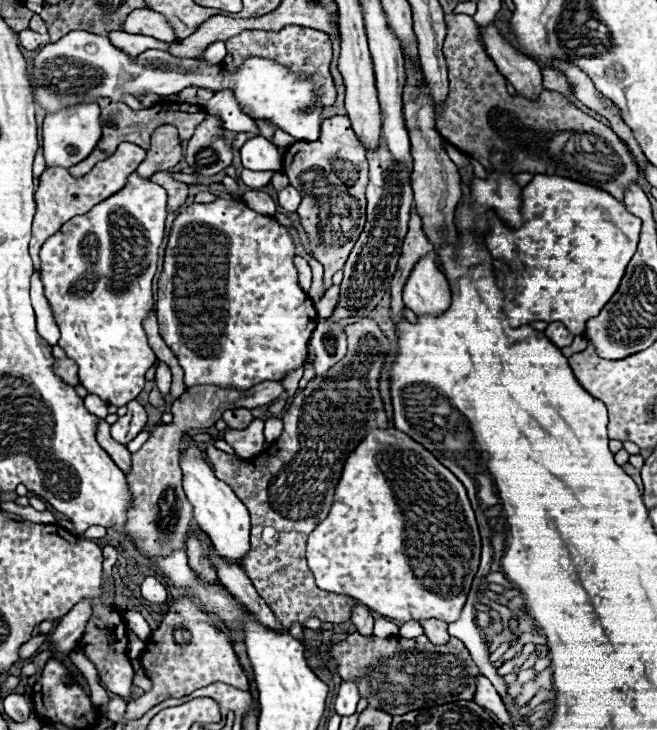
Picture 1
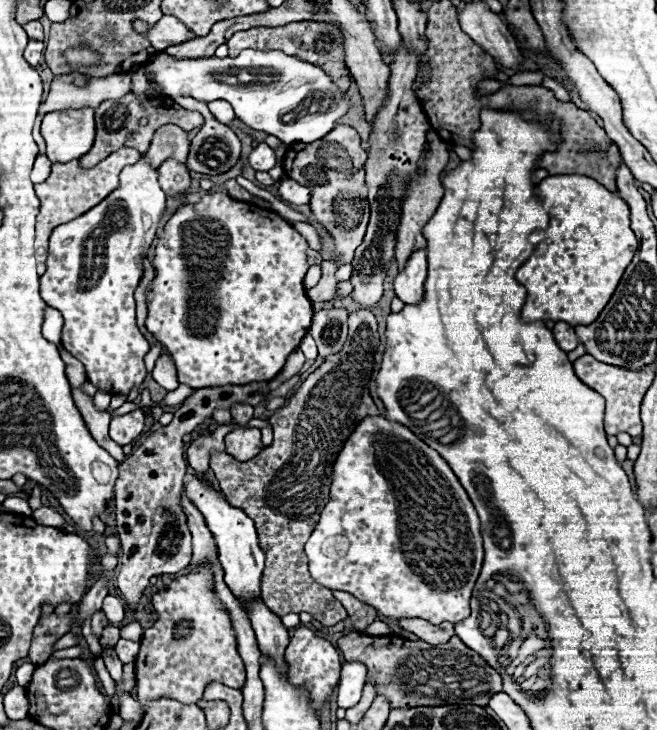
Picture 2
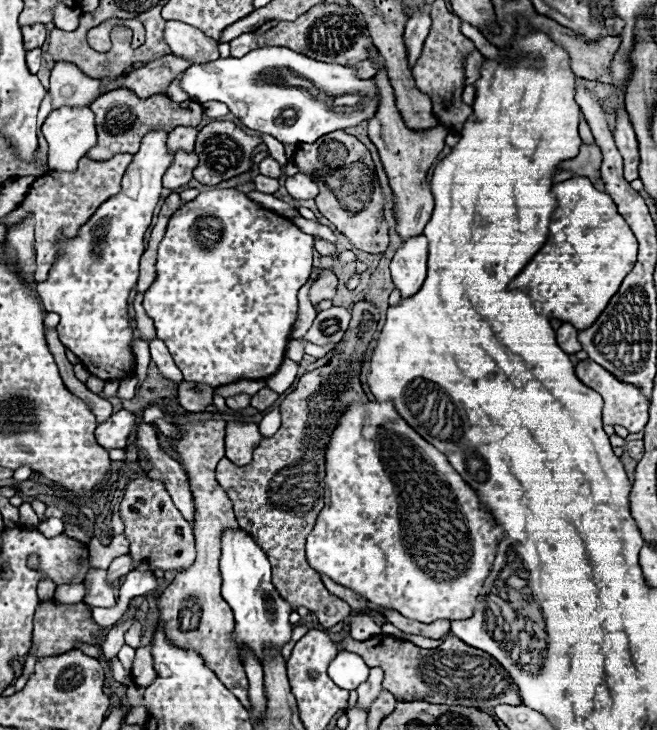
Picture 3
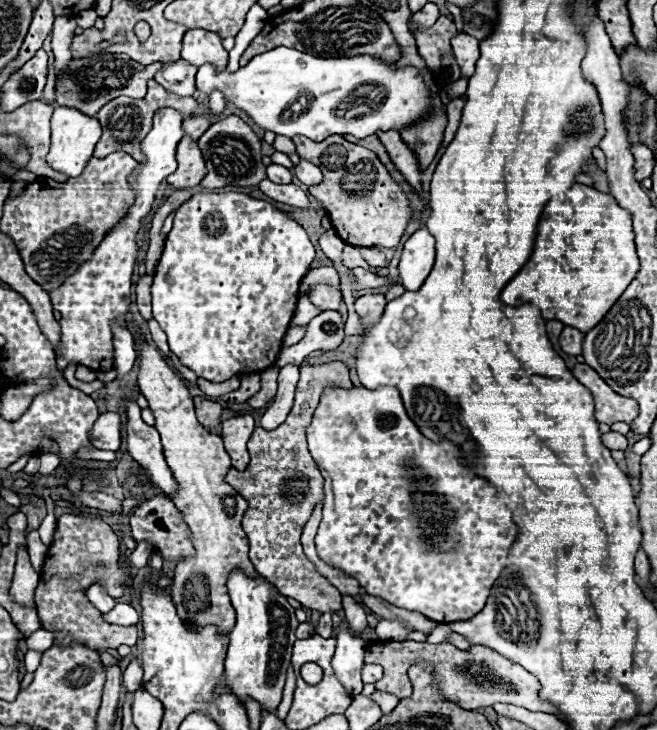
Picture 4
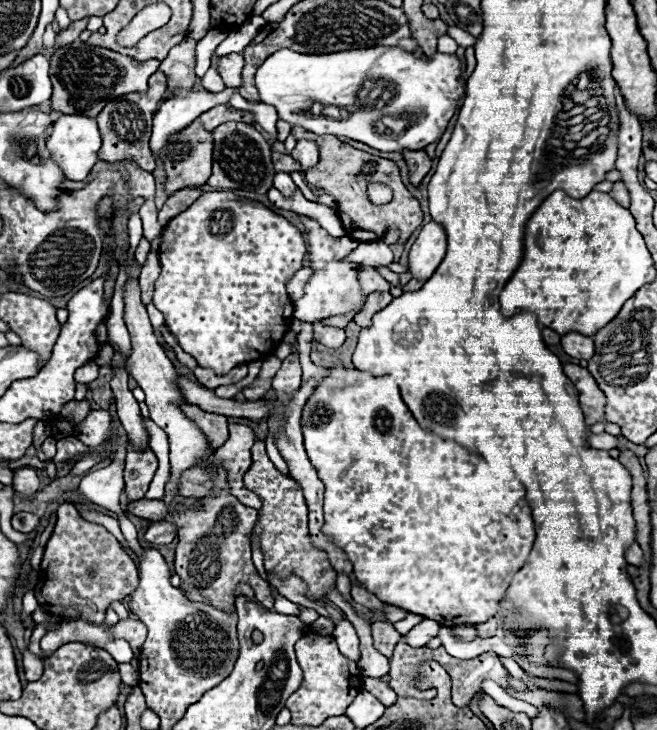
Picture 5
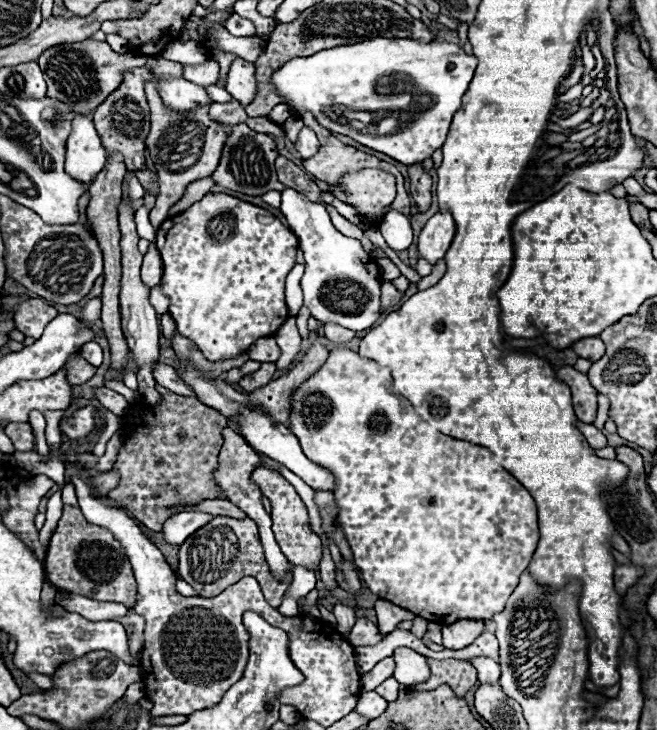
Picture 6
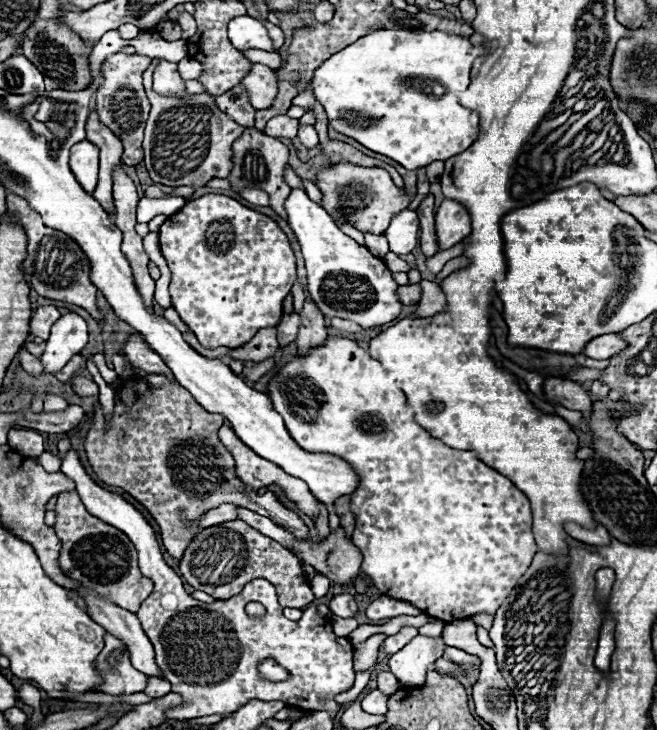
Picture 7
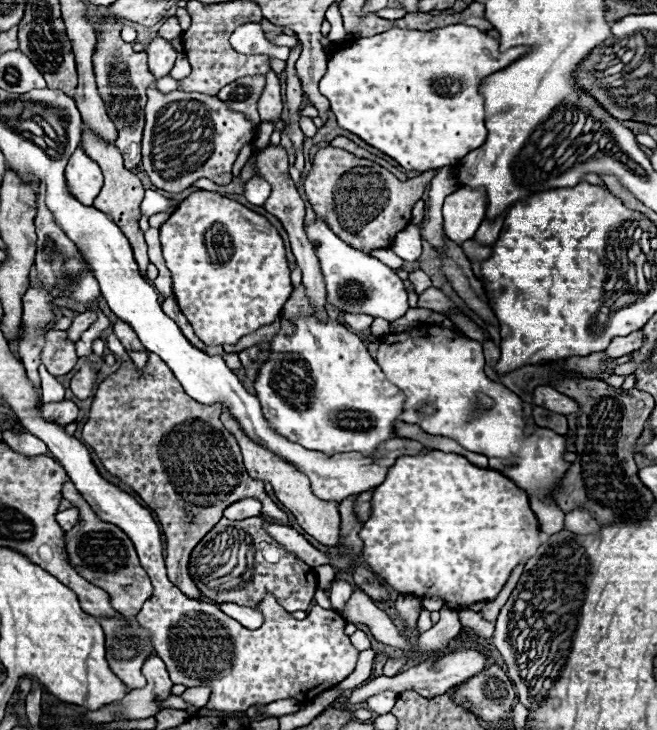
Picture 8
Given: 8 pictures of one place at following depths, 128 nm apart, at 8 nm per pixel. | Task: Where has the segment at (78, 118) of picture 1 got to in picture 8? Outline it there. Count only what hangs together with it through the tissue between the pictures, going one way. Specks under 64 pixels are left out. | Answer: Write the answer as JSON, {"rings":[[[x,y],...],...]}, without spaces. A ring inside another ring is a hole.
{"rings":[[[82,146],[76,148],[68,166],[66,180],[70,192],[82,200],[82,204],[92,204],[103,186],[103,175],[98,164],[84,152]]]}

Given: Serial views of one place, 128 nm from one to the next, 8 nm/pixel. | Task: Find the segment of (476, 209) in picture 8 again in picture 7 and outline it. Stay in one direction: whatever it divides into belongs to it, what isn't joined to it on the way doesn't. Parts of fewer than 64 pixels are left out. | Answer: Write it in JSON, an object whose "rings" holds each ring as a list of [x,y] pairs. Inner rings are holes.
{"rings":[[[444,200],[436,212],[438,248],[446,250],[462,242],[470,234],[470,216],[458,202]]]}

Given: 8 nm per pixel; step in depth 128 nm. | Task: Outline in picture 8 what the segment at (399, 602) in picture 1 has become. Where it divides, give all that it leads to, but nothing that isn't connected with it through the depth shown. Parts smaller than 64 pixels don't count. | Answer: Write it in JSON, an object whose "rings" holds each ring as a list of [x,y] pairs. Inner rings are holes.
{"rings":[[[304,316],[290,322],[294,324],[294,334],[290,338],[286,338],[282,332],[276,334],[270,344],[272,356],[262,364],[254,384],[262,412],[270,424],[274,424],[274,430],[278,430],[278,434],[286,436],[290,442],[302,444],[308,450],[326,452],[330,456],[340,452],[374,456],[382,442],[398,438],[394,432],[394,422],[398,422],[402,412],[402,390],[386,380],[364,342],[338,320],[328,318],[326,322],[318,322],[312,316]],[[430,450],[426,454],[400,456],[386,472],[386,480],[372,492],[372,514],[360,530],[364,562],[386,586],[398,594],[418,598],[438,596],[452,610],[470,608],[476,602],[494,600],[512,570],[534,556],[540,542],[540,528],[530,510],[528,496],[514,482],[496,470],[478,468],[462,454]]]}

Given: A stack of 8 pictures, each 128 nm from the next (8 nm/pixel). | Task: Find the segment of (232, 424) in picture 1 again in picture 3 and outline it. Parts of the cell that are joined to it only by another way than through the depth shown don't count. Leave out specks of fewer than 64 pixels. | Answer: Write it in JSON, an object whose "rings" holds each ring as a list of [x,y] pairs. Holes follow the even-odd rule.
{"rings":[[[236,394],[236,396],[226,398],[226,404],[232,410],[244,410],[244,408],[250,406],[250,396],[248,394]]]}

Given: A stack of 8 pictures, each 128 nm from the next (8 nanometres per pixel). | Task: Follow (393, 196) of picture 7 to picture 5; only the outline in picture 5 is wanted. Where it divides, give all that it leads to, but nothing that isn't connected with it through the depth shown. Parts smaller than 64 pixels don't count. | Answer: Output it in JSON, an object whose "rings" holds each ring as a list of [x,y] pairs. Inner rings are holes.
{"rings":[[[370,184],[368,188],[368,196],[370,200],[374,200],[374,204],[386,204],[386,200],[390,200],[392,192],[388,188],[384,188],[384,184]]]}

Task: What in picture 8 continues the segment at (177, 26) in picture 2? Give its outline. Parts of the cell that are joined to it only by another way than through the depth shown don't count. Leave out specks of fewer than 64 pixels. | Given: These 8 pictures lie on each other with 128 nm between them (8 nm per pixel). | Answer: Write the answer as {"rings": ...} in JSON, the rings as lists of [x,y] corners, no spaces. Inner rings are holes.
{"rings":[[[270,70],[266,74],[266,86],[264,86],[260,100],[258,100],[260,118],[274,120],[276,128],[282,128],[282,118],[280,118],[282,108],[284,108],[284,102],[282,102],[282,94],[280,94],[280,82],[278,82],[278,76]]]}

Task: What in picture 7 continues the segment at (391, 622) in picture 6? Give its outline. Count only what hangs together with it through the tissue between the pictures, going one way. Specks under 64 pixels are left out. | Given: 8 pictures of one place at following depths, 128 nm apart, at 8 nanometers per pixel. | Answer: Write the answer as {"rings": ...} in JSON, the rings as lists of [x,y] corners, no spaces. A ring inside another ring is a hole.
{"rings":[[[372,634],[366,642],[354,646],[354,668],[356,668],[356,672],[368,670],[376,662],[378,648],[384,642],[384,638],[386,638],[386,634]]]}

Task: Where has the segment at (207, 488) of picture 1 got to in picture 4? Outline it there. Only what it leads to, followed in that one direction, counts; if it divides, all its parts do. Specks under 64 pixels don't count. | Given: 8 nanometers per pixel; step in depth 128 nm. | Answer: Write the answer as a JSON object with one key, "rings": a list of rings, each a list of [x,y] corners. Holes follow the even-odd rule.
{"rings":[[[240,568],[232,570],[226,582],[232,606],[236,610],[236,626],[230,632],[230,644],[226,654],[226,680],[224,684],[244,704],[246,698],[254,698],[268,710],[276,710],[282,700],[286,668],[290,664],[294,632],[298,620],[288,600],[272,590],[272,584],[264,576],[250,578]]]}

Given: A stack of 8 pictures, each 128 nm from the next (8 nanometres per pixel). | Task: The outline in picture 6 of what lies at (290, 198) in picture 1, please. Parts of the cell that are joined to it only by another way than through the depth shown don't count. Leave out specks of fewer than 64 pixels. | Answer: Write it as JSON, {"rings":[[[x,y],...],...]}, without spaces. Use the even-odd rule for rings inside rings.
{"rings":[[[302,128],[302,130],[300,130],[298,140],[296,140],[296,144],[294,144],[294,146],[296,146],[298,154],[302,156],[302,160],[308,160],[308,158],[316,156],[316,154],[318,154],[318,150],[320,150],[318,138],[316,138],[316,134],[314,134],[310,128]]]}

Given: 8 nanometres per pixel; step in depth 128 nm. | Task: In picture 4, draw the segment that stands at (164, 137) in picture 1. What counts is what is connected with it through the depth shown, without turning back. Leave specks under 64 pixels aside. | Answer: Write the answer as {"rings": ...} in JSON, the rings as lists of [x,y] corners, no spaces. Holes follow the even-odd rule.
{"rings":[[[192,116],[190,120],[182,122],[184,134],[188,134],[192,140],[198,140],[202,136],[202,132],[206,132],[206,128],[210,128],[210,122],[208,122],[208,118],[202,118],[202,116]]]}

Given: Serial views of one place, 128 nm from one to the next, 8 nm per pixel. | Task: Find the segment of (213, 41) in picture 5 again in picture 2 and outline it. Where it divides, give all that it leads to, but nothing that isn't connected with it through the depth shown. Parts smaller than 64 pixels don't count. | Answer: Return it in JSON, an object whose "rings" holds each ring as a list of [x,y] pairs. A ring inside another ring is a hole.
{"rings":[[[244,50],[238,54],[238,58],[172,58],[166,52],[158,52],[146,62],[146,68],[154,76],[156,84],[162,88],[162,96],[192,96],[196,100],[212,102],[212,100],[226,100],[232,104],[236,118],[240,118],[244,124],[248,124],[254,130],[264,130],[272,136],[278,136],[286,144],[304,142],[310,144],[322,136],[326,136],[336,120],[328,116],[342,116],[346,112],[344,104],[338,104],[344,94],[338,92],[338,88],[332,84],[330,76],[320,70],[314,64],[302,62],[294,56],[286,56],[284,52],[262,52],[262,50]],[[246,72],[254,78],[254,82],[240,82],[238,74]],[[314,92],[324,92],[324,96],[332,96],[334,104],[328,108],[330,114],[314,112],[306,114],[300,120],[282,122],[282,116],[294,108],[298,108],[304,98],[314,96]],[[338,108],[338,110],[332,110]]]}

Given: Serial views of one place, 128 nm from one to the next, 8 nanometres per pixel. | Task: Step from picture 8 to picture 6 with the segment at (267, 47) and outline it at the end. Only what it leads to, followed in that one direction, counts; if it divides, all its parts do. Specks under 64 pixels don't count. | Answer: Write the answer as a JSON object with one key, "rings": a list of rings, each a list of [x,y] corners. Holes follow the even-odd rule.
{"rings":[[[232,14],[228,20],[226,20],[226,30],[232,34],[232,36],[256,36],[256,28],[250,20],[246,18],[240,18],[238,14]]]}

